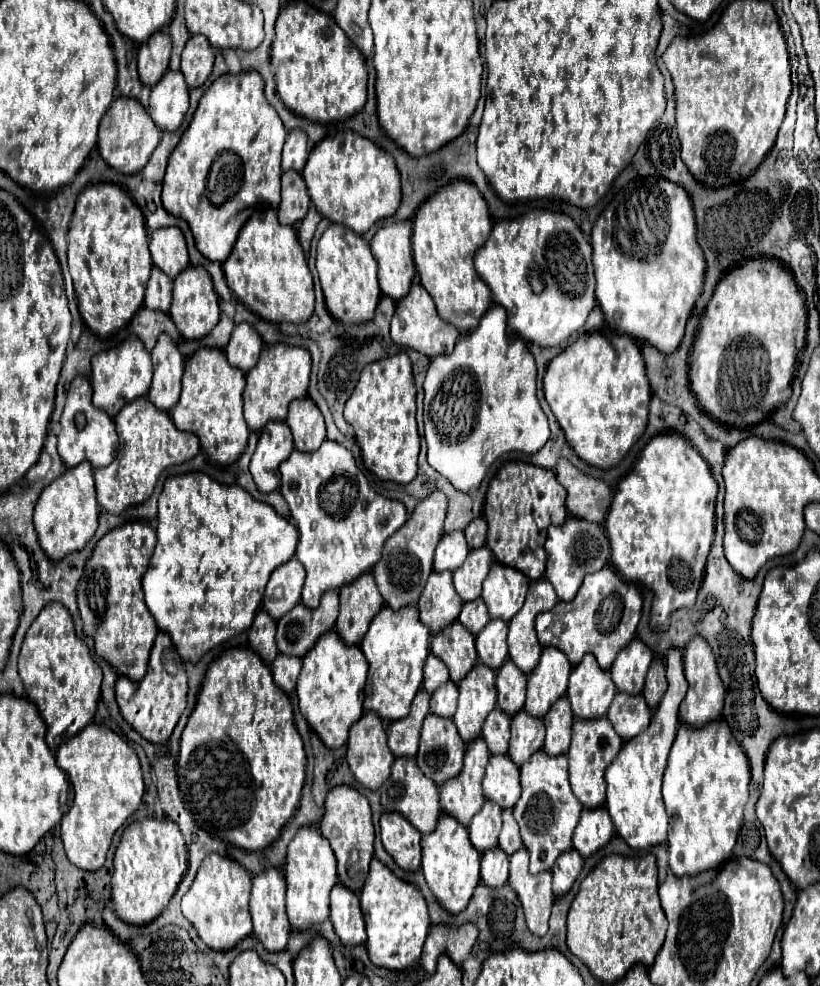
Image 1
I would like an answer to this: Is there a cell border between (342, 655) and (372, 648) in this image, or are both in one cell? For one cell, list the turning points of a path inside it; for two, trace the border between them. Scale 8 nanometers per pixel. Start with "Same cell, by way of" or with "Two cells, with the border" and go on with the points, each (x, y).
Two cells, with the border (359, 646), (361, 647), (362, 653), (365, 655), (365, 658), (369, 663), (366, 688), (364, 689), (364, 711)

